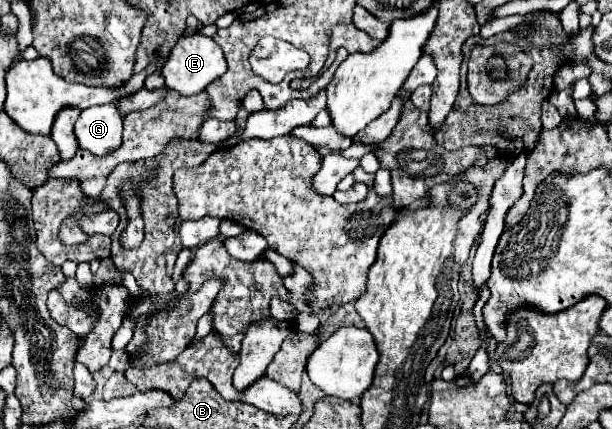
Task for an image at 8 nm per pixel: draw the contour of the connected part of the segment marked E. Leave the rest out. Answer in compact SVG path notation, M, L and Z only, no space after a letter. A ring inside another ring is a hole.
M195 33L195 35L183 35L177 41L177 45L171 49L169 61L161 69L161 75L165 77L165 85L169 89L189 97L189 95L205 91L205 87L213 83L217 77L221 77L225 71L227 71L227 61L223 57L221 47L213 39L203 37L201 33Z

